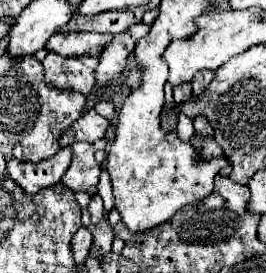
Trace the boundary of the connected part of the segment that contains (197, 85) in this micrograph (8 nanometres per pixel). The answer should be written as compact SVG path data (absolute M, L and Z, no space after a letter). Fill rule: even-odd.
M198 72L198 74L194 76L194 80L192 80L192 90L194 90L194 94L200 96L200 94L208 88L208 84L210 84L212 78L214 78L214 72Z

